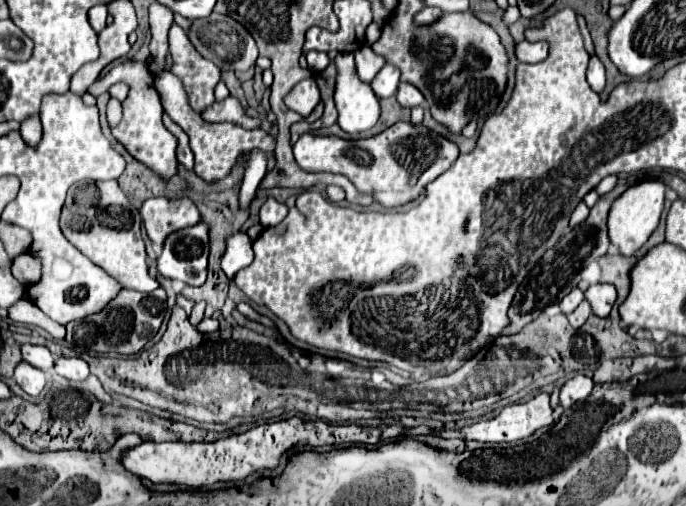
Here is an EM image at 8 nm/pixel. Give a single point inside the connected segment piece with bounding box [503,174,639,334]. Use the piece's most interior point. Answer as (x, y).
(553, 278)

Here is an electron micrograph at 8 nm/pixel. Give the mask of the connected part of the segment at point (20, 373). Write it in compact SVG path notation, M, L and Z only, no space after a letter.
M21 362L21 364L17 366L17 370L15 370L15 380L17 380L17 384L19 384L29 396L33 396L33 398L37 398L37 396L43 392L45 384L47 384L45 372L39 370L39 368L35 368L35 366L31 366L29 362Z

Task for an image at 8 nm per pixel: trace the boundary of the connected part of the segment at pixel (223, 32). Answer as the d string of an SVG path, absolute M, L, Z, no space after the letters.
M211 14L209 18L203 20L193 20L193 26L197 26L197 30L189 30L189 38L193 42L193 46L197 48L199 54L203 54L205 58L213 60L215 64L231 64L231 66L221 66L221 68L231 68L231 70L247 70L251 66L255 66L257 60L257 44L253 40L253 36L249 34L249 30L239 24L237 20L233 20L231 16L221 16L221 14Z

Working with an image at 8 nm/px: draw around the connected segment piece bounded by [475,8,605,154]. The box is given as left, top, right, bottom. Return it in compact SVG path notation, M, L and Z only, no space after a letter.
M571 8L559 10L547 18L539 30L531 28L525 36L529 42L547 40L553 50L545 62L517 66L513 98L501 114L493 114L493 118L485 122L479 134L475 150L481 150L481 154L545 154L545 142L577 140L583 136L605 104L585 78L589 54L583 46L577 14Z

